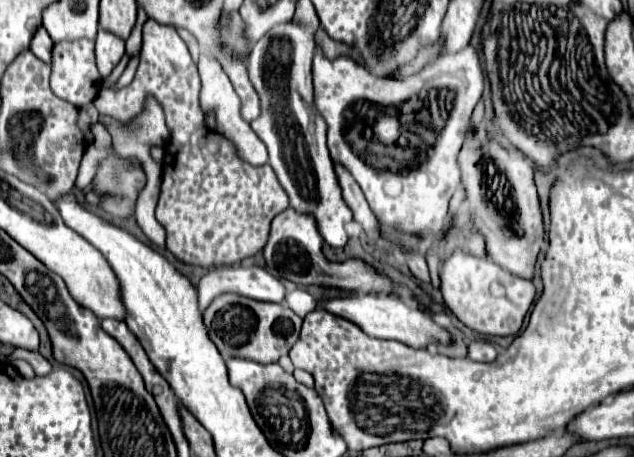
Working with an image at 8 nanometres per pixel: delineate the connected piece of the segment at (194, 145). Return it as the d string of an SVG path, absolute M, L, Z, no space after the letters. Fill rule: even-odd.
M147 19L143 25L143 47L141 47L141 63L135 73L131 85L115 91L101 89L95 107L101 115L109 115L117 121L123 117L135 117L143 111L147 97L155 97L165 113L165 123L169 129L169 139L165 143L165 159L163 159L163 181L161 181L161 195L157 203L157 221L167 231L167 249L181 261L199 265L199 267L213 267L213 265L233 265L245 257L253 257L259 253L267 239L271 221L277 213L289 207L289 197L277 175L273 173L271 165L251 165L243 161L233 145L233 141L225 139L213 129L207 129L203 119L203 109L199 103L201 93L201 79L197 73L197 65L193 63L185 41L177 35L175 27L157 23L155 19Z

